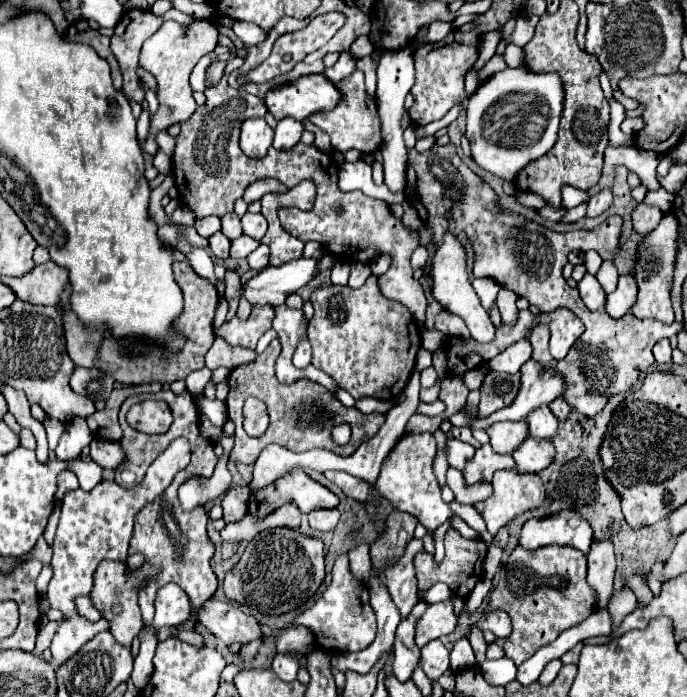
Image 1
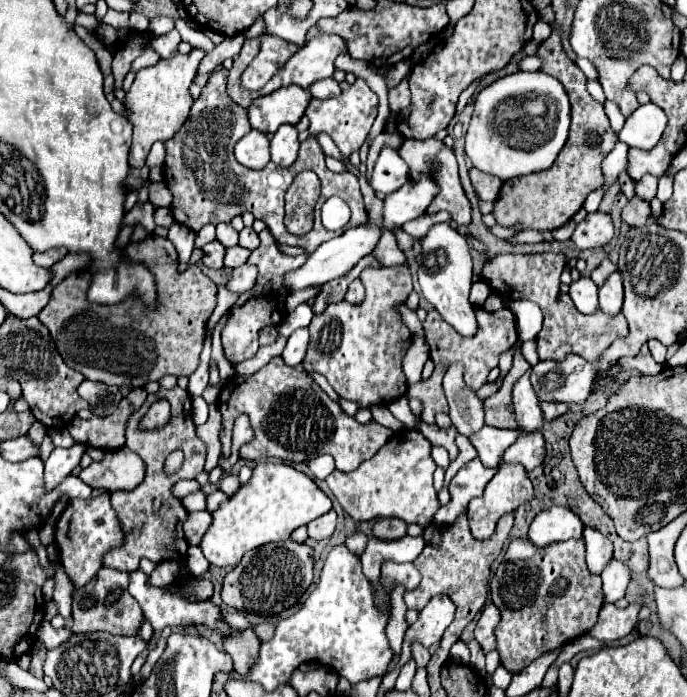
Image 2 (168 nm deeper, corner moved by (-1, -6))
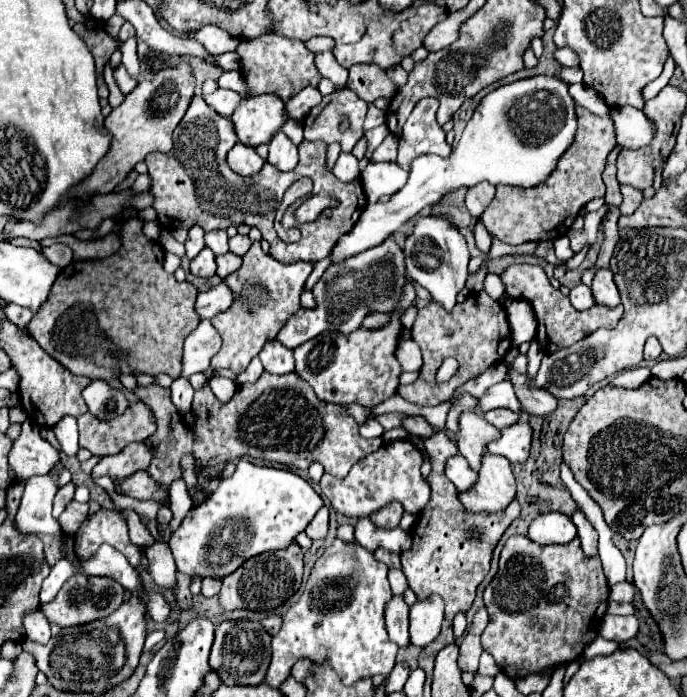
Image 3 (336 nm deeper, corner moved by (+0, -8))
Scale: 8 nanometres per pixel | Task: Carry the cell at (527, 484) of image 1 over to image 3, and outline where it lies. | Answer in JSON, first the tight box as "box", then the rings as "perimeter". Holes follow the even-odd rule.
{"box":[457,452,515,512],"perimeter":[[[485,452],[485,456],[481,458],[481,468],[477,472],[477,484],[473,484],[469,492],[459,492],[457,496],[469,512],[501,512],[501,508],[507,508],[509,502],[515,498],[515,476],[511,470],[511,462]]]}

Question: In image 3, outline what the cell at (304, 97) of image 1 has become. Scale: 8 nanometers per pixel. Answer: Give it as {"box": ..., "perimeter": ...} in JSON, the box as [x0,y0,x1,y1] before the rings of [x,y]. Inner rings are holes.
{"box":[231,96,285,146],"perimeter":[[[249,96],[241,100],[237,112],[231,116],[237,138],[245,146],[267,144],[275,132],[281,130],[285,116],[285,104],[277,96]]]}

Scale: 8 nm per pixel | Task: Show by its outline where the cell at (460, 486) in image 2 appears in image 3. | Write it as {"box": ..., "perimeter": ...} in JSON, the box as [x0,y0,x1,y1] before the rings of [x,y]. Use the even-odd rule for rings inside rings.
{"box":[445,454,477,492],"perimeter":[[[457,454],[445,462],[445,474],[455,484],[455,488],[461,492],[469,490],[477,480],[477,472],[473,472],[469,468],[469,464],[463,460],[461,454]]]}

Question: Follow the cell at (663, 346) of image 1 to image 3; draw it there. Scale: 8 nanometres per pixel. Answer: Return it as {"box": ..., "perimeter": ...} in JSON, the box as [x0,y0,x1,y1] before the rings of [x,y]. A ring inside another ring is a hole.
{"box":[645,336,661,362],"perimeter":[[[651,336],[651,338],[647,338],[647,342],[645,342],[645,360],[647,362],[655,362],[657,358],[659,358],[659,354],[661,354],[661,344],[659,344],[659,340],[655,338],[655,336]]]}

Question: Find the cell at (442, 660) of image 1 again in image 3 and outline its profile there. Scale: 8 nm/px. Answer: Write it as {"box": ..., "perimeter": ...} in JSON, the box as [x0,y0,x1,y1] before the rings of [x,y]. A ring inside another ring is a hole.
{"box":[385,596,409,646],"perimeter":[[[393,596],[385,606],[385,622],[387,632],[397,646],[409,646],[409,606],[401,596]]]}

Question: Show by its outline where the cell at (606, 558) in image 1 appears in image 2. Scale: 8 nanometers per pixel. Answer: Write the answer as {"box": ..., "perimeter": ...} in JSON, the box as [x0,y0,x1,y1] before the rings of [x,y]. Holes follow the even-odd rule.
{"box":[584,526,614,574],"perimeter":[[[586,526],[584,528],[584,542],[586,542],[586,562],[588,562],[588,570],[592,574],[602,574],[602,570],[610,564],[612,552],[614,552],[614,546],[612,546],[610,538],[606,538],[598,530]]]}

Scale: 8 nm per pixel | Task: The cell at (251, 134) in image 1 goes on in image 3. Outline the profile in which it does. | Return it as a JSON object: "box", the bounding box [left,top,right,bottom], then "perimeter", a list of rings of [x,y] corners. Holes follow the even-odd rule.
{"box":[227,144,265,176],"perimeter":[[[235,144],[229,152],[227,152],[227,164],[233,172],[237,172],[239,176],[253,176],[261,170],[261,166],[265,164],[261,160],[261,156],[257,156],[257,152],[251,146],[245,144]]]}

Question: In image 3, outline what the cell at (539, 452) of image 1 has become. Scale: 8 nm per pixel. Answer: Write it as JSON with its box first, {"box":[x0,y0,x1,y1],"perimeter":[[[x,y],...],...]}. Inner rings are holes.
{"box":[487,420,533,464],"perimeter":[[[519,420],[517,424],[511,424],[509,428],[503,428],[501,436],[487,444],[487,450],[491,454],[505,456],[511,464],[523,464],[529,458],[531,434],[533,432],[529,428],[529,422]]]}

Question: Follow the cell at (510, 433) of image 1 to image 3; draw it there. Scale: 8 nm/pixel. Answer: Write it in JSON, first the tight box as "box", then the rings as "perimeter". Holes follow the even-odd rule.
{"box":[457,410,499,472],"perimeter":[[[465,410],[459,414],[459,432],[457,432],[457,448],[459,454],[465,456],[469,468],[475,472],[481,466],[481,456],[487,448],[487,442],[495,440],[499,430],[493,428],[481,414],[473,410]]]}

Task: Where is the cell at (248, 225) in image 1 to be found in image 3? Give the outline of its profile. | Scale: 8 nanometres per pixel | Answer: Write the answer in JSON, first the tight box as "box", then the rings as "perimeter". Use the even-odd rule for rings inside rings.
{"box":[229,234,251,256],"perimeter":[[[237,234],[237,236],[233,236],[233,238],[229,240],[229,252],[237,254],[237,256],[243,256],[243,254],[249,250],[249,246],[251,246],[249,236],[241,236],[241,234]]]}

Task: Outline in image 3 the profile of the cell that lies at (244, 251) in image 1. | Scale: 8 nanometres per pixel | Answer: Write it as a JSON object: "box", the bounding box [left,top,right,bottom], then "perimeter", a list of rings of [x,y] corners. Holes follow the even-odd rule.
{"box":[215,252,241,278],"perimeter":[[[227,252],[227,254],[223,254],[223,256],[217,256],[215,262],[217,262],[217,272],[215,272],[215,274],[217,274],[219,278],[225,278],[225,276],[233,274],[233,272],[241,266],[241,258],[235,256],[235,254],[231,254],[231,252]]]}

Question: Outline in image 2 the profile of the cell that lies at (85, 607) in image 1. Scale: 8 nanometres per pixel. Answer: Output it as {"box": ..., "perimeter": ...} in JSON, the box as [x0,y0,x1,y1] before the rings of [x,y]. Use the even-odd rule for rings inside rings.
{"box":[52,563,74,622],"perimeter":[[[56,563],[56,576],[54,576],[54,594],[52,600],[58,606],[58,614],[66,618],[66,622],[72,622],[72,594],[74,594],[74,584],[66,578],[66,573],[62,564]]]}

